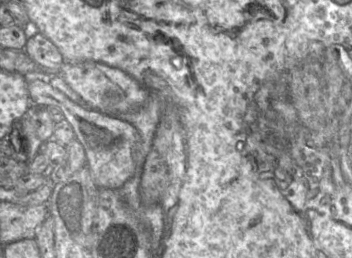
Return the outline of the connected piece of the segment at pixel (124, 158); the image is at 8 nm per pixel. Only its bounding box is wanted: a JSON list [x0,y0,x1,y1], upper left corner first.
[28,79,138,189]

